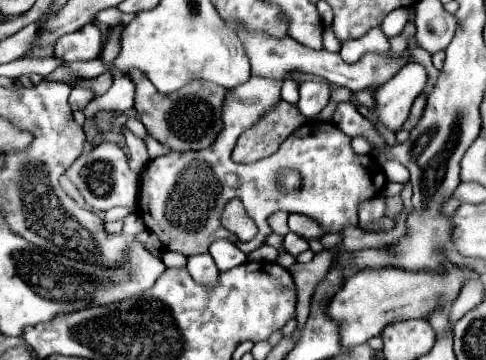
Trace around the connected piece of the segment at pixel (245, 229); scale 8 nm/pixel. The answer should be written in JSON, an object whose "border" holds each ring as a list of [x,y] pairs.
{"border":[[[232,199],[228,205],[226,205],[226,209],[224,209],[224,213],[222,213],[222,225],[228,229],[228,231],[232,231],[240,241],[250,241],[254,235],[256,235],[256,223],[246,215],[246,211],[244,211],[244,207],[242,207],[242,203],[238,201],[238,199]]]}

